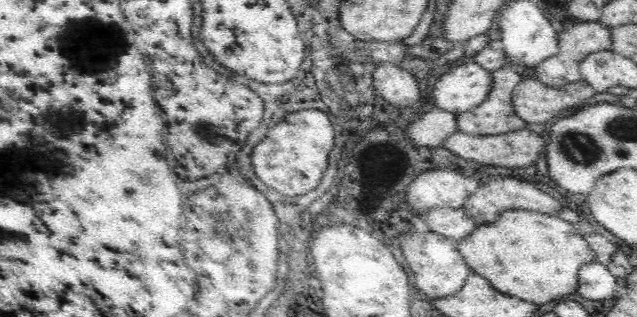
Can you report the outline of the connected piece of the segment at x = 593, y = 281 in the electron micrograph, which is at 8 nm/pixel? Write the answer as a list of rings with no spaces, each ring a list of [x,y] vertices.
[[[601,262],[583,263],[578,269],[578,290],[586,299],[609,300],[616,295],[616,277]]]

